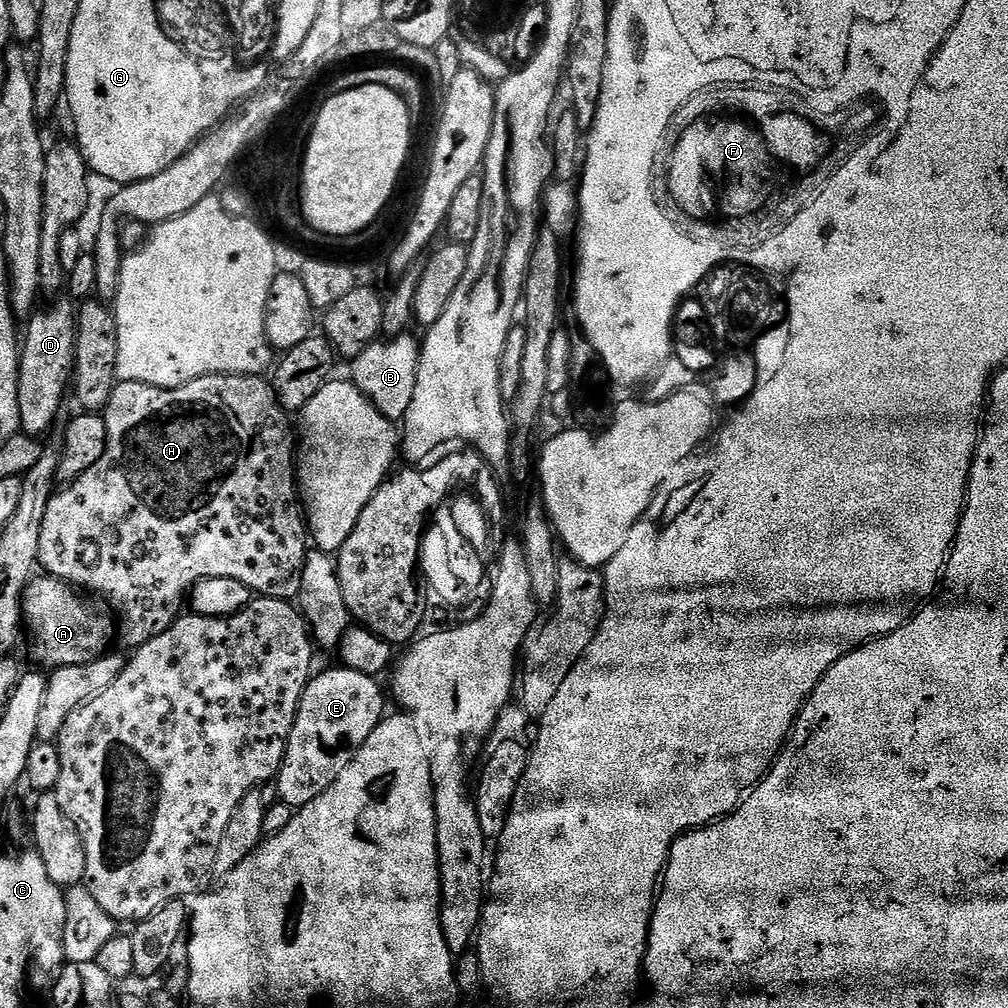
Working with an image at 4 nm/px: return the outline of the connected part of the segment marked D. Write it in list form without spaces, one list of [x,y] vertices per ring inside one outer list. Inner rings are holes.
[[[60,300],[49,308],[41,307],[33,311],[26,320],[28,329],[25,332],[23,329],[22,332],[18,410],[20,429],[27,436],[41,437],[55,422],[64,394],[73,383],[73,371],[76,367],[77,309],[73,301],[68,300]]]

